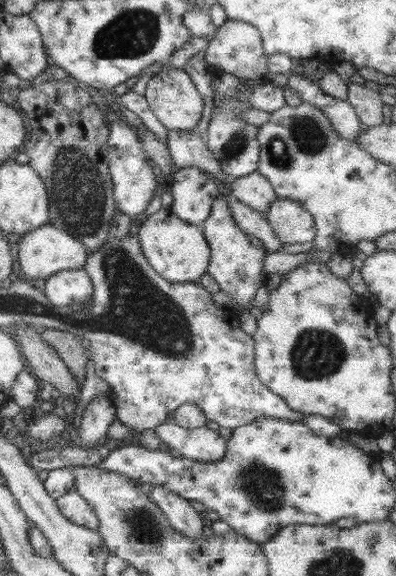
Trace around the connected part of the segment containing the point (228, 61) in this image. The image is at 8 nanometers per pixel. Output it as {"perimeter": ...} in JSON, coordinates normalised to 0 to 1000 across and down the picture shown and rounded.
{"perimeter":[[[573,35],[553,50],[545,50],[545,61],[533,66],[518,87],[518,106],[525,113],[540,113],[563,127],[578,127],[598,137],[667,137],[684,130],[674,120],[677,95],[669,92],[657,59],[639,43],[609,38]]]}

